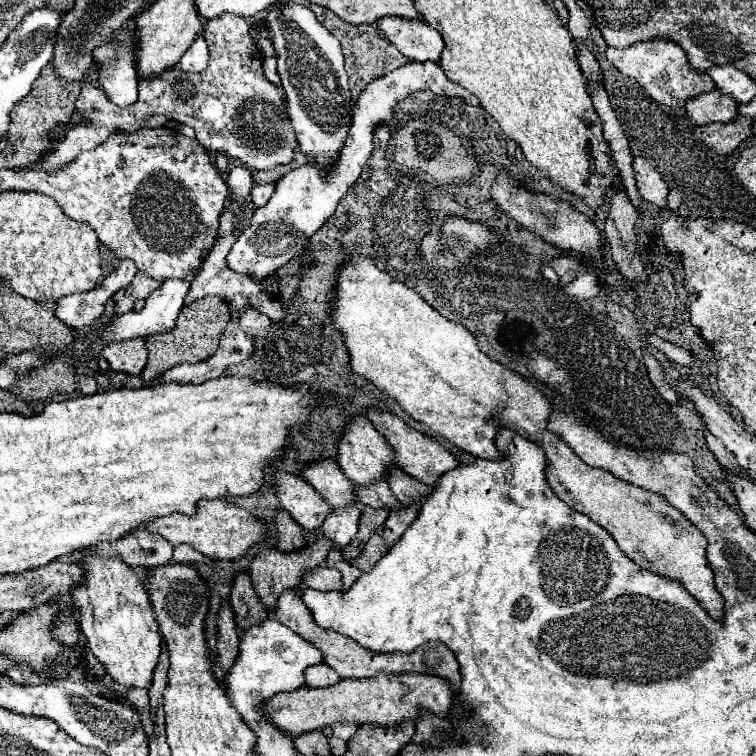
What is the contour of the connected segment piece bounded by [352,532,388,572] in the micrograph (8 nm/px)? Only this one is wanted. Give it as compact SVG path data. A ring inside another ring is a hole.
M372 534L372 538L368 540L368 544L366 544L366 548L364 548L364 552L352 562L352 564L356 564L362 572L370 572L372 570L372 566L386 554L386 544L384 544L384 538L382 538L382 534Z

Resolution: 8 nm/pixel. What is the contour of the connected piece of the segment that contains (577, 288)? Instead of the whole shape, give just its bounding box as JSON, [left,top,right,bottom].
[564,272,602,300]

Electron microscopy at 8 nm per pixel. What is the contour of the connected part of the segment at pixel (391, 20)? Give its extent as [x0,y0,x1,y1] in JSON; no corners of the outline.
[378,16,444,62]

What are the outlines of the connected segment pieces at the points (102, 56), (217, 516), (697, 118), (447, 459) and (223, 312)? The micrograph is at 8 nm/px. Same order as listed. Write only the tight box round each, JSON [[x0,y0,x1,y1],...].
[[92,18,138,108],[144,498,268,560],[686,90,736,126],[366,410,460,486],[142,296,230,384]]

